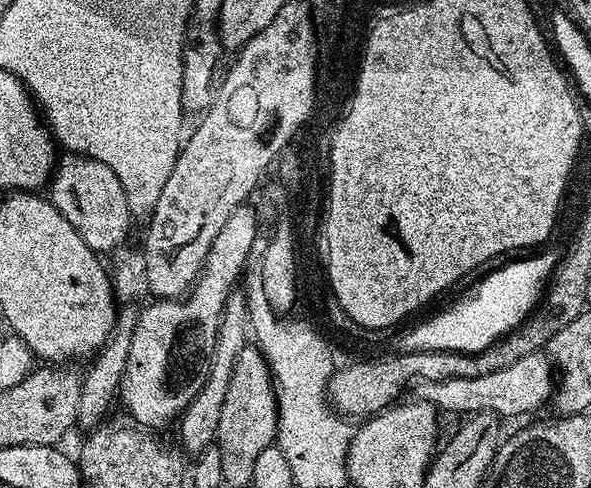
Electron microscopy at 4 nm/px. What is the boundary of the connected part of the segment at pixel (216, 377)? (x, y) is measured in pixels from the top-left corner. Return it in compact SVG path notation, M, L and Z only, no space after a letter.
M233 292L232 296L224 304L224 313L220 316L218 335L214 343L212 359L208 367L208 378L202 383L202 389L198 395L184 408L178 418L180 425L179 448L185 454L195 455L201 453L206 446L213 444L218 431L218 419L222 415L222 403L226 400L226 387L230 385L230 375L238 355L249 344L250 341L250 320L247 311L247 299L243 292Z

